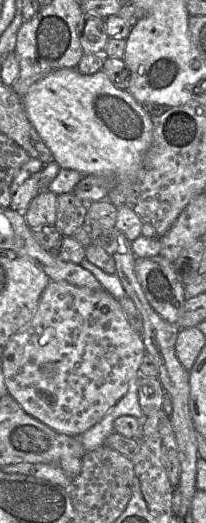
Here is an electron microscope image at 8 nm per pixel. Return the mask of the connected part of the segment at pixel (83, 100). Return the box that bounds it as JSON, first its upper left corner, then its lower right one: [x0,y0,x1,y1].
[22,68,153,208]

